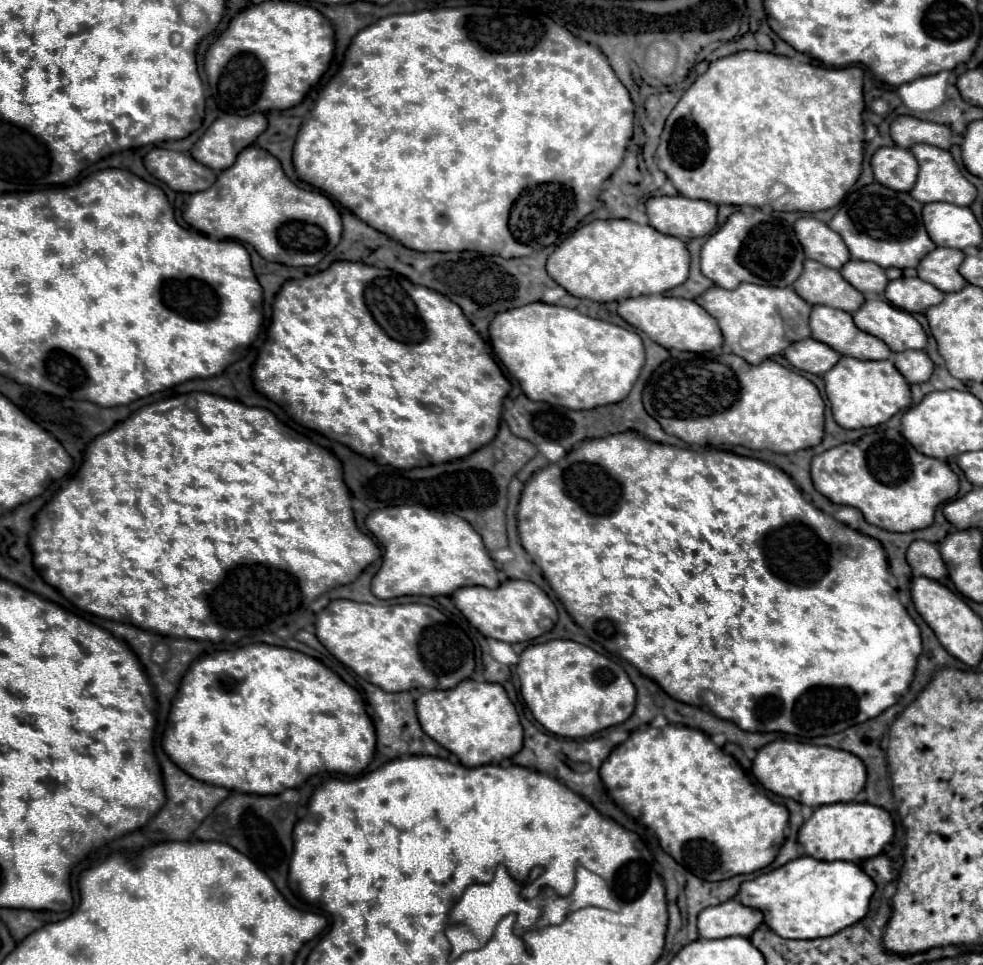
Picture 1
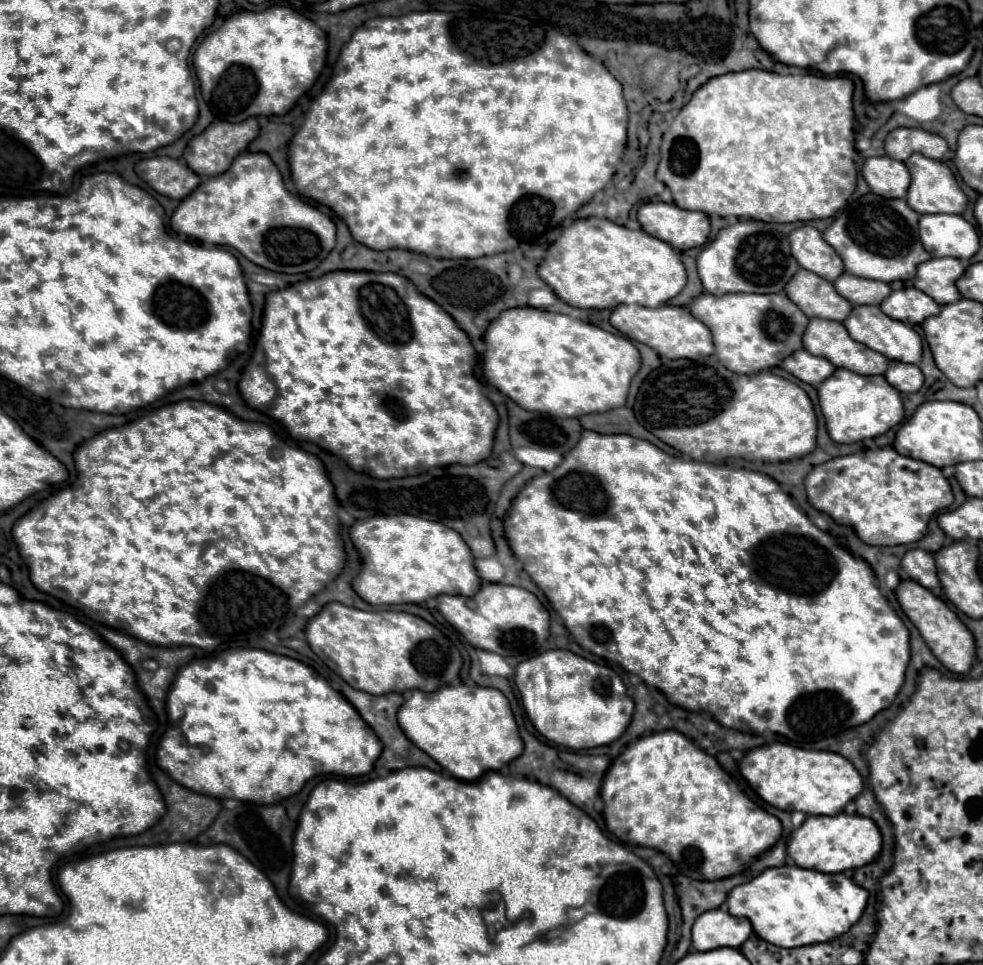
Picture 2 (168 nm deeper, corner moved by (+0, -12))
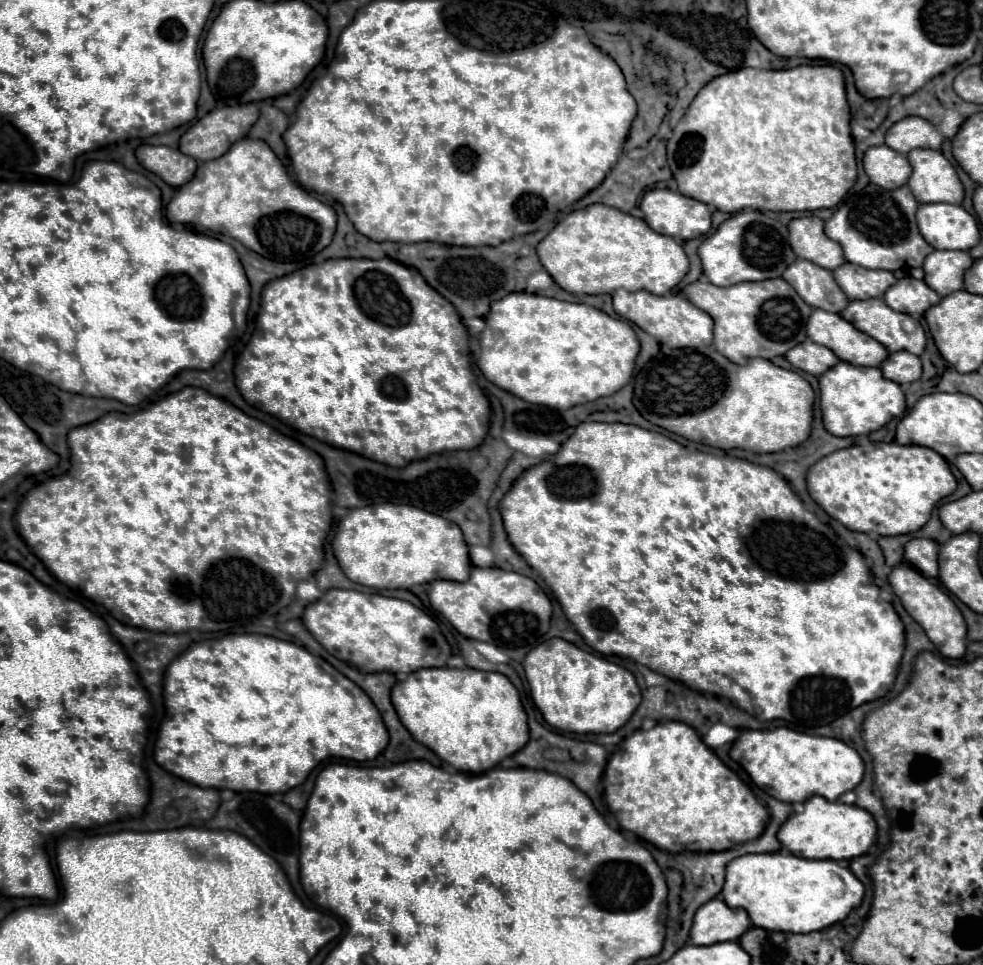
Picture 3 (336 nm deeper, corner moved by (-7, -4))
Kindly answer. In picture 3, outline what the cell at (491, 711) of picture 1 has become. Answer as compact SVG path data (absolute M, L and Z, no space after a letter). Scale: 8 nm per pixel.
M420 669L392 689L392 703L412 737L462 773L484 773L528 743L520 695L502 673L478 669Z

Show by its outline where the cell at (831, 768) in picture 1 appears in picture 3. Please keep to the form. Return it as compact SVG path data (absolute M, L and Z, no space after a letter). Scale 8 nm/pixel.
M788 727L776 731L740 731L740 737L730 749L730 757L748 771L762 791L786 803L804 803L814 795L838 801L838 797L852 791L864 775L864 761L856 749L838 739L806 735Z

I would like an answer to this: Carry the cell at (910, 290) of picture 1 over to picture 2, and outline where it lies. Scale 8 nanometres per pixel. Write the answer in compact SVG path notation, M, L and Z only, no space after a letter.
M905 287L905 289L893 291L881 303L881 311L887 317L909 323L909 325L923 323L927 317L939 313L939 309L941 307L931 297L927 297L923 291L919 291L915 287Z

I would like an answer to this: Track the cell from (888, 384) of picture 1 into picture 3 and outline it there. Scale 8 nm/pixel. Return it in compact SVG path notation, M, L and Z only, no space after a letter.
M840 361L820 377L822 421L828 433L836 437L868 435L884 427L890 419L904 415L906 399L898 383L886 381L878 367L858 367Z

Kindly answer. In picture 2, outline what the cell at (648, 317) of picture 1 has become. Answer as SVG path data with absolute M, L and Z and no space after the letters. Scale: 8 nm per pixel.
M617 305L611 311L609 323L619 329L623 335L649 345L653 351L657 351L661 357L669 359L699 359L713 353L713 341L711 331L687 309L673 307L673 305L661 305L657 309L641 307L641 305Z

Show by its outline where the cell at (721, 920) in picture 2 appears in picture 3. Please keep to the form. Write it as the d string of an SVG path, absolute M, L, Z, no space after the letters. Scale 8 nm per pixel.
M712 899L696 911L690 939L694 945L738 941L750 927L752 923L746 909L730 909L724 901Z

